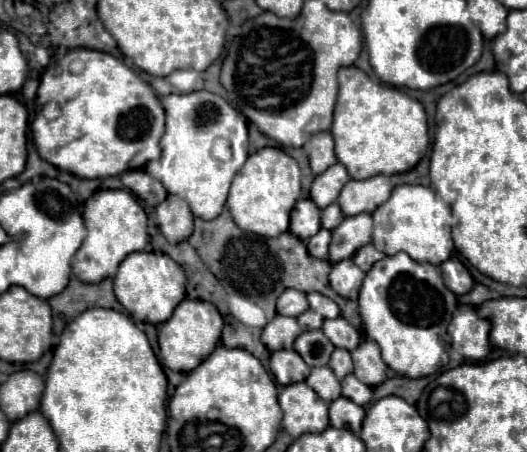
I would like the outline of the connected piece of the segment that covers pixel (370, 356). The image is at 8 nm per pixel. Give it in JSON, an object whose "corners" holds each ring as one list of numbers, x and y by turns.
{"corners":[[362,341,354,351,354,375,368,387,376,387,386,379,386,363,380,357,380,347,374,341]]}

